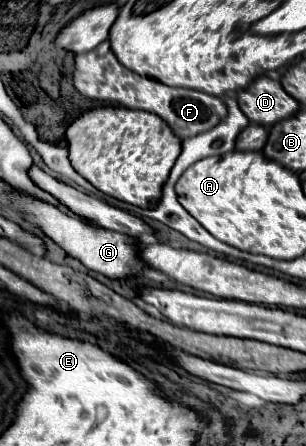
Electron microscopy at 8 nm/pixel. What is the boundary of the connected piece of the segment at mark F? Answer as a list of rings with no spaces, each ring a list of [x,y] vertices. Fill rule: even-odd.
[[[101,42],[91,52],[75,56],[75,72],[73,72],[73,84],[79,94],[91,100],[103,100],[103,102],[117,102],[127,108],[137,108],[145,112],[153,112],[161,116],[169,124],[169,128],[179,138],[189,138],[201,132],[207,132],[215,124],[219,124],[227,116],[227,106],[221,98],[199,92],[199,90],[187,90],[187,88],[171,88],[157,80],[139,76],[125,66],[119,64],[115,54],[109,48],[109,42]]]

